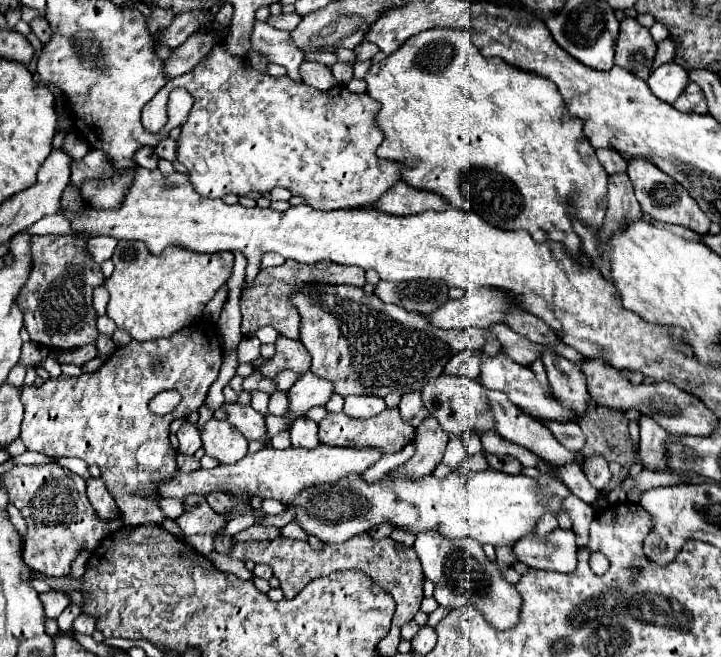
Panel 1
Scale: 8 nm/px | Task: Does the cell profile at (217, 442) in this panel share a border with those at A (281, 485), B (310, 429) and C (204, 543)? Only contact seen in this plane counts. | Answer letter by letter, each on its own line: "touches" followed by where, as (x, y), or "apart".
A: touches (234, 463)
B: apart
C: apart

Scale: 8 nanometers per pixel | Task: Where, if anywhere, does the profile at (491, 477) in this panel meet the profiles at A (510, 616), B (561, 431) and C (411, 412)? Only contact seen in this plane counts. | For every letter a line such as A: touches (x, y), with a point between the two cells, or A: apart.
A: touches (450, 537)
B: apart
C: apart

